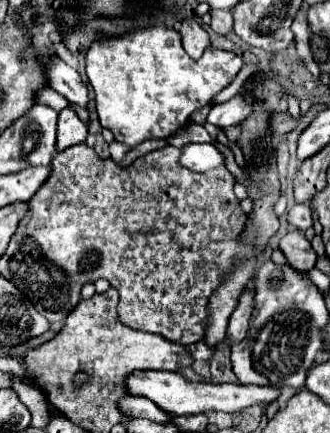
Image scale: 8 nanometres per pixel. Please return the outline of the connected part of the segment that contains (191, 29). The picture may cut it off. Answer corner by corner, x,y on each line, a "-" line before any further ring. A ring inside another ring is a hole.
188,17
182,21
180,35
182,35
182,47
192,59
200,59
204,49
210,45
208,33
202,29
202,25
194,17

